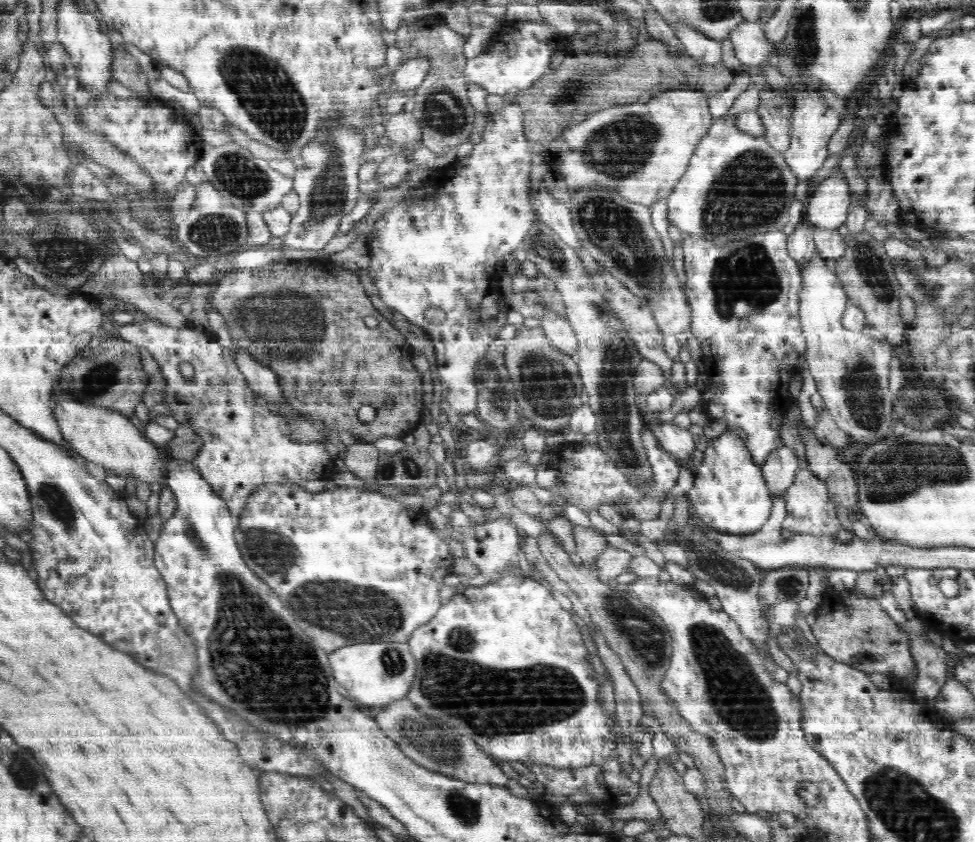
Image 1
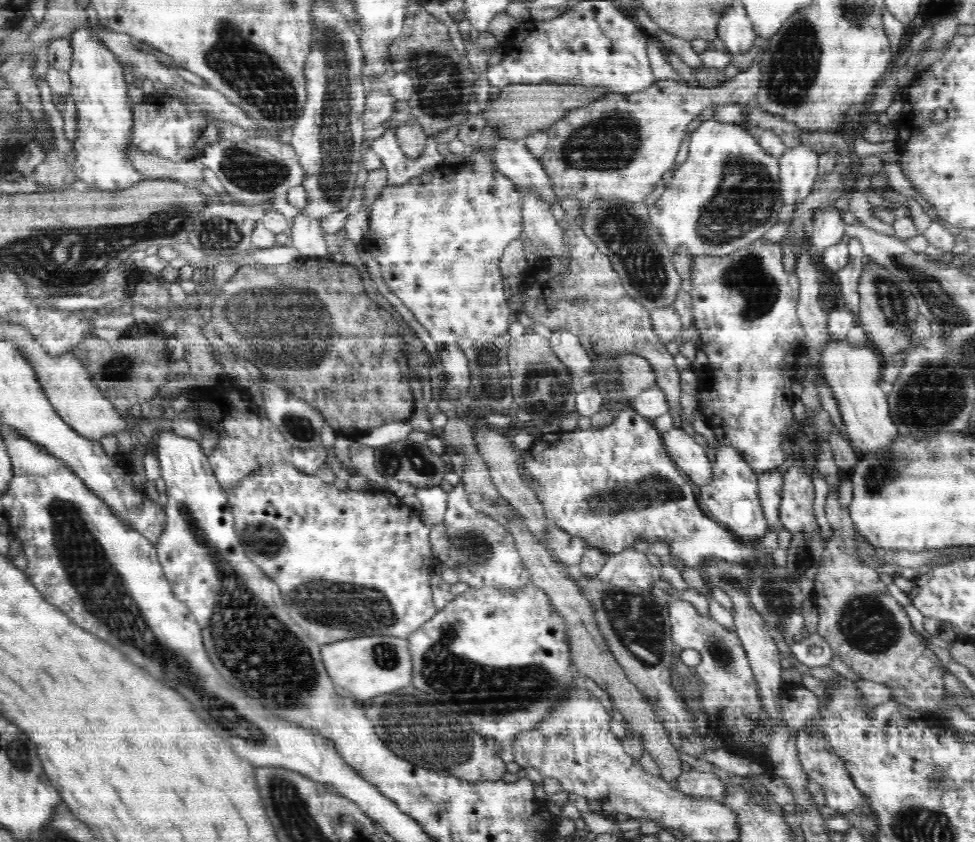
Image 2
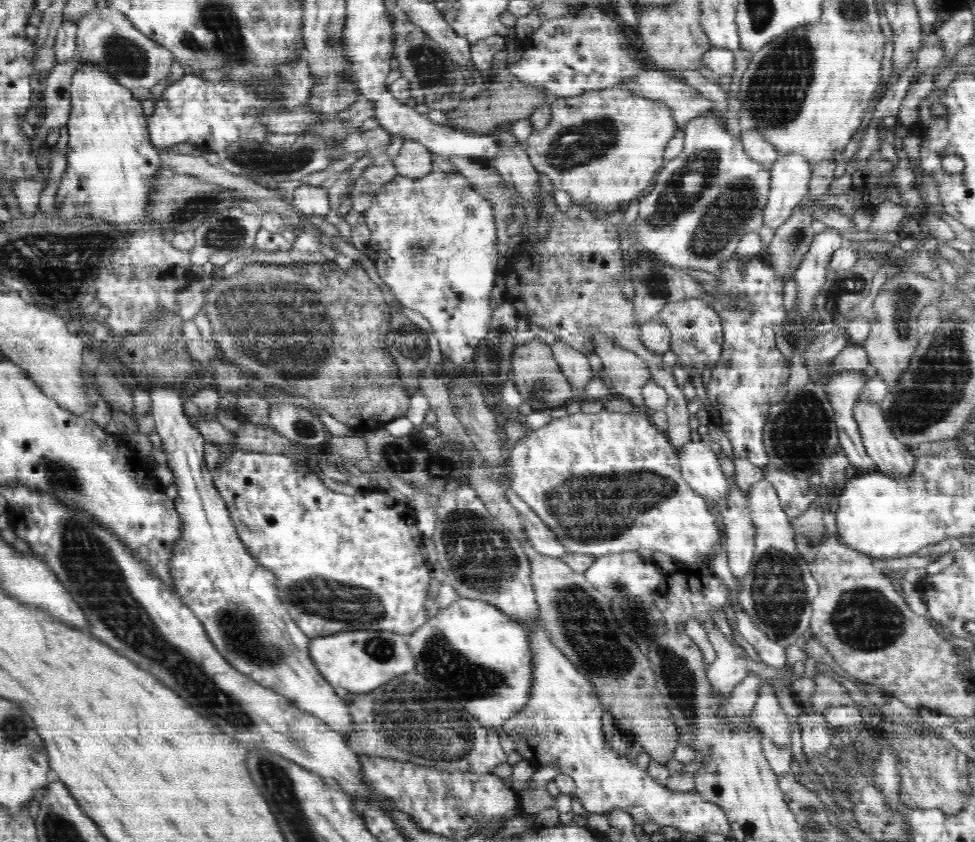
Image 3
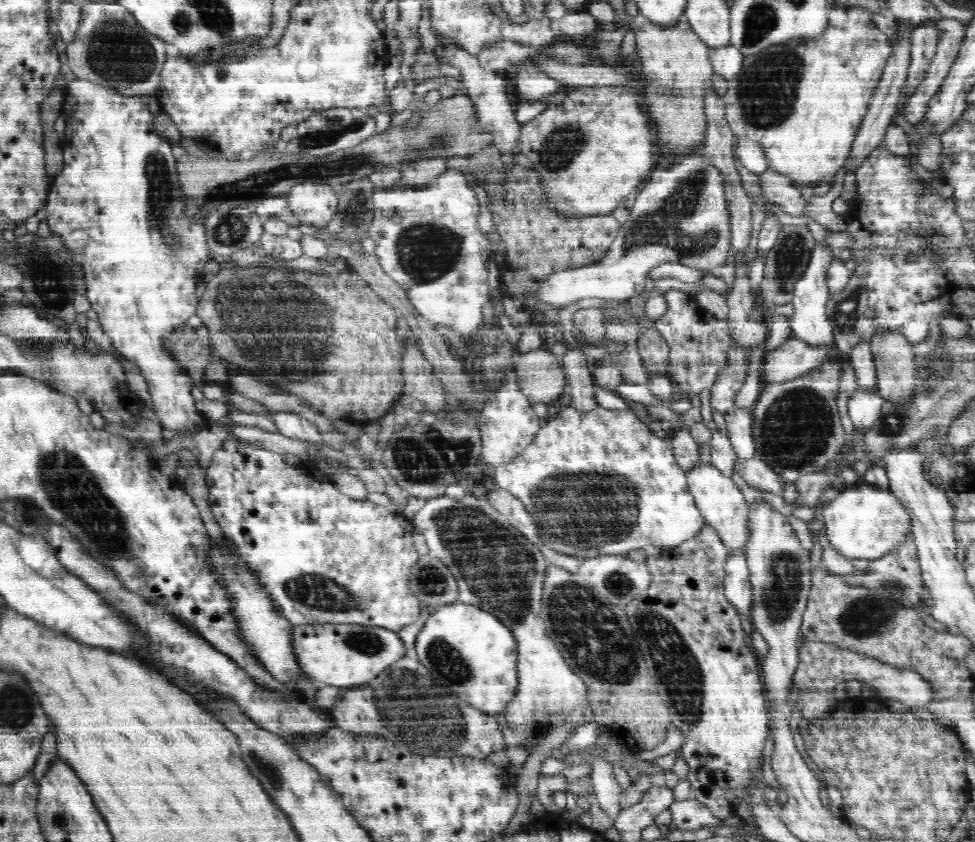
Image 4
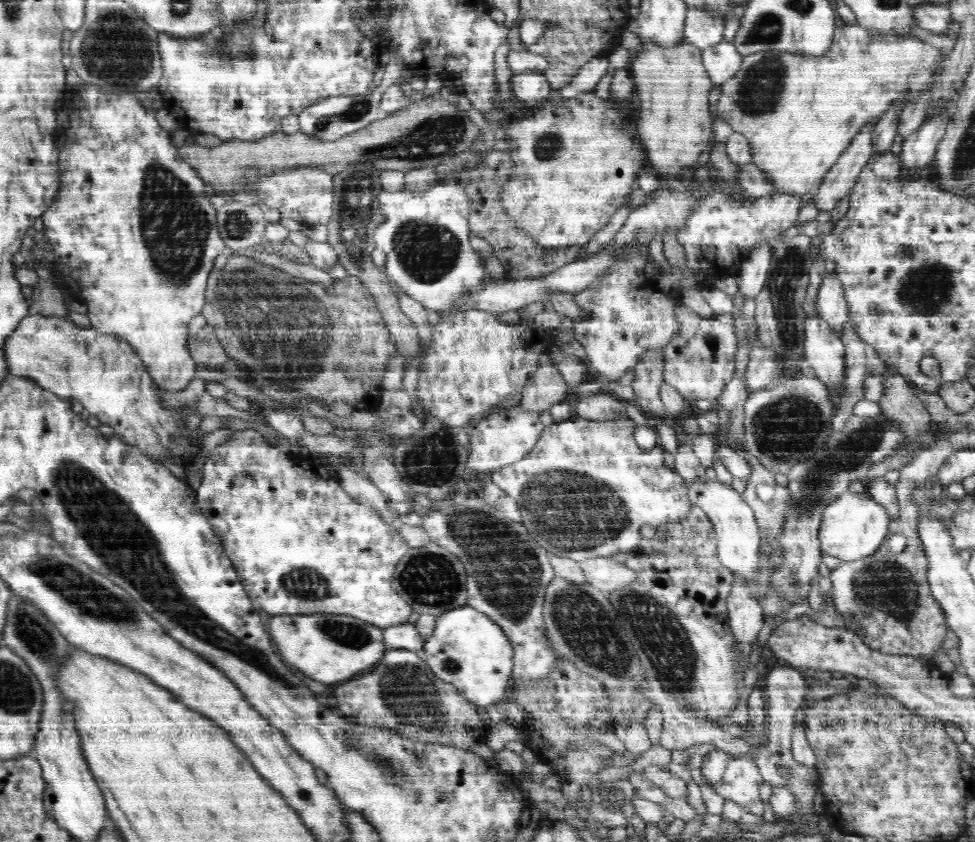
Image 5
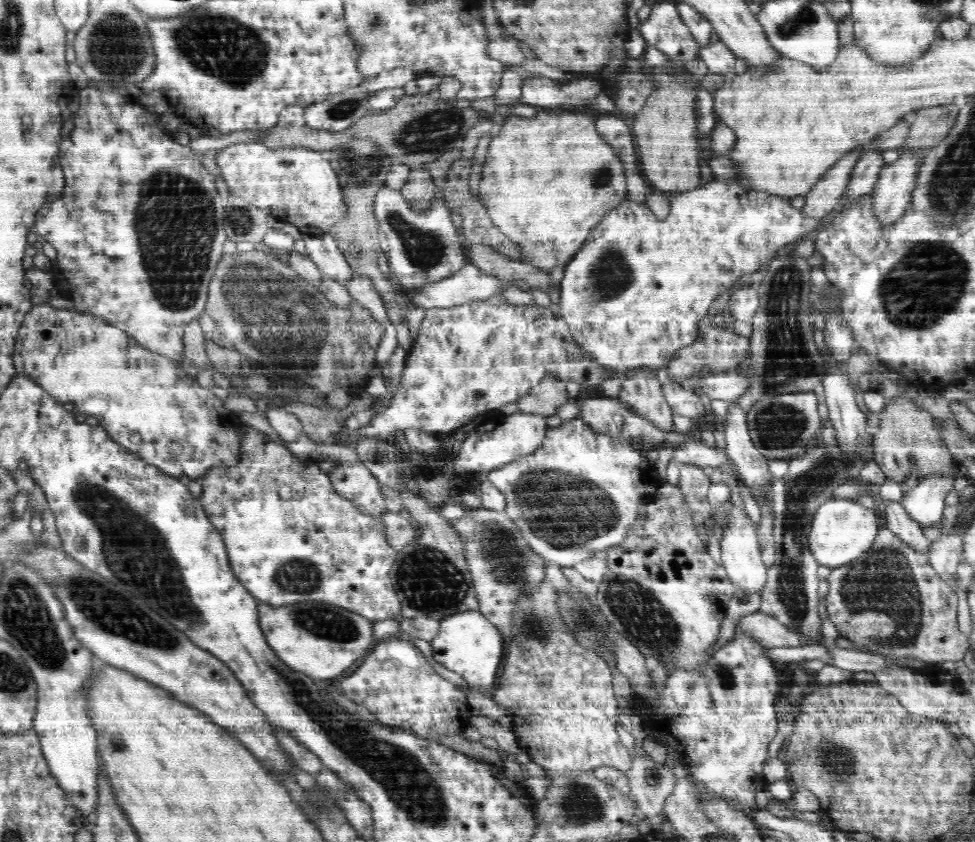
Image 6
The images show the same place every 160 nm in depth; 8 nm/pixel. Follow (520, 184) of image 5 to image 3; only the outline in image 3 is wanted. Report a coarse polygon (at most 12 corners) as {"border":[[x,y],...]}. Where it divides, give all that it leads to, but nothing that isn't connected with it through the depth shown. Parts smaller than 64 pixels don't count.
{"border":[[554,97],[534,168],[606,212],[639,199],[679,127],[662,101]]}

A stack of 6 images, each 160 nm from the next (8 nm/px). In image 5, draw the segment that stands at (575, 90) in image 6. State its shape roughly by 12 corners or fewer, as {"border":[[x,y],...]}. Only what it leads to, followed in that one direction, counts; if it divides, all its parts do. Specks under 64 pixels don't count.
{"border":[[544,73],[515,74],[513,94],[540,104],[550,96],[551,84]]}

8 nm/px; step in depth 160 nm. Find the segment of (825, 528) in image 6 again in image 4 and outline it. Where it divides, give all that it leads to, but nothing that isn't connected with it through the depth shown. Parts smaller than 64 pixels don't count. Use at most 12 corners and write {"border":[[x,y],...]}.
{"border":[[862,480],[824,507],[826,538],[872,561],[906,540],[912,518]]}

